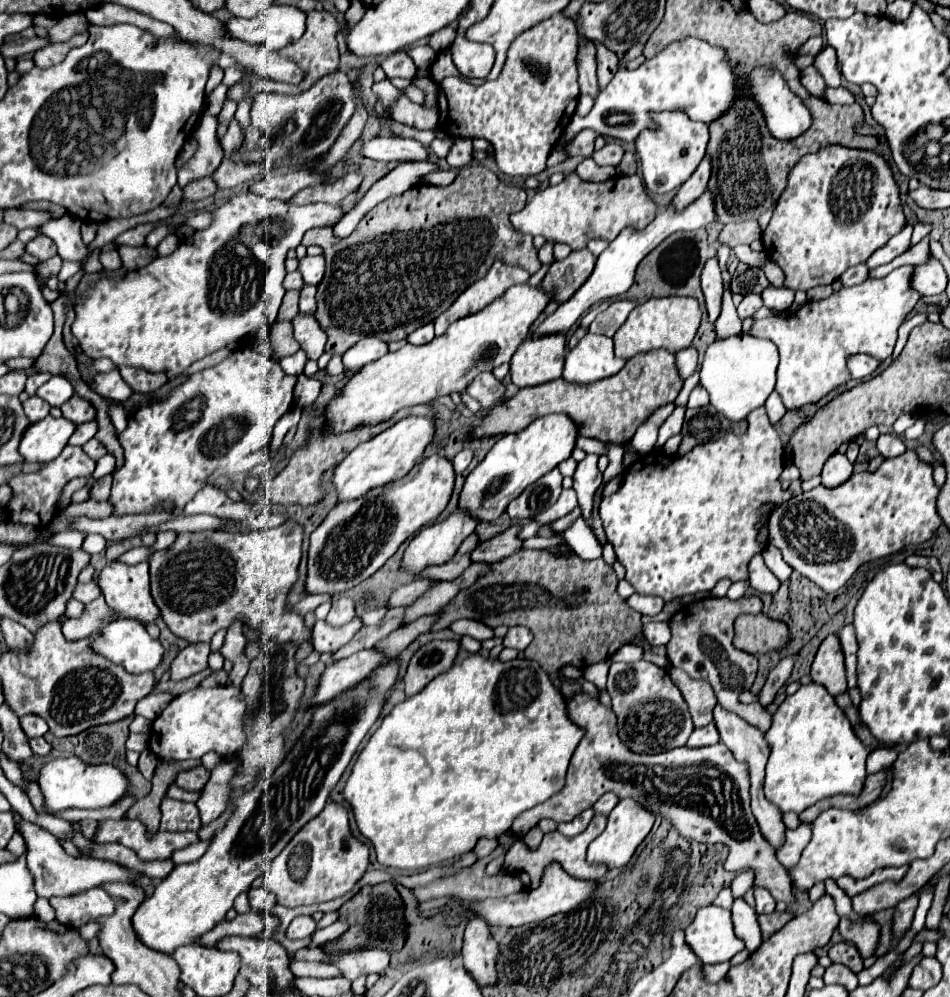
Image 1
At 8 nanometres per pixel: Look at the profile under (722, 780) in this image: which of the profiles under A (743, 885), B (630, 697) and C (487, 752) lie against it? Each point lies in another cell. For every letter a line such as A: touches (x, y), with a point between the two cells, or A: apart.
A: touches (753, 874)
B: touches (634, 751)
C: touches (567, 768)

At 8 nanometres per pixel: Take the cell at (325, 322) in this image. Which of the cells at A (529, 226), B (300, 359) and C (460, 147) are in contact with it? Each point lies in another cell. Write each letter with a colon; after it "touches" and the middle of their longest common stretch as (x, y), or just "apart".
A: touches (515, 227)
B: apart
C: touches (466, 165)

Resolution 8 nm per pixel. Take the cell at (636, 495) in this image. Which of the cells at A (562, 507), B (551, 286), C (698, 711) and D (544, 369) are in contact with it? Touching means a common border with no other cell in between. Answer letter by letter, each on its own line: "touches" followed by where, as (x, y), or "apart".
A: apart
B: apart
C: apart
D: apart

